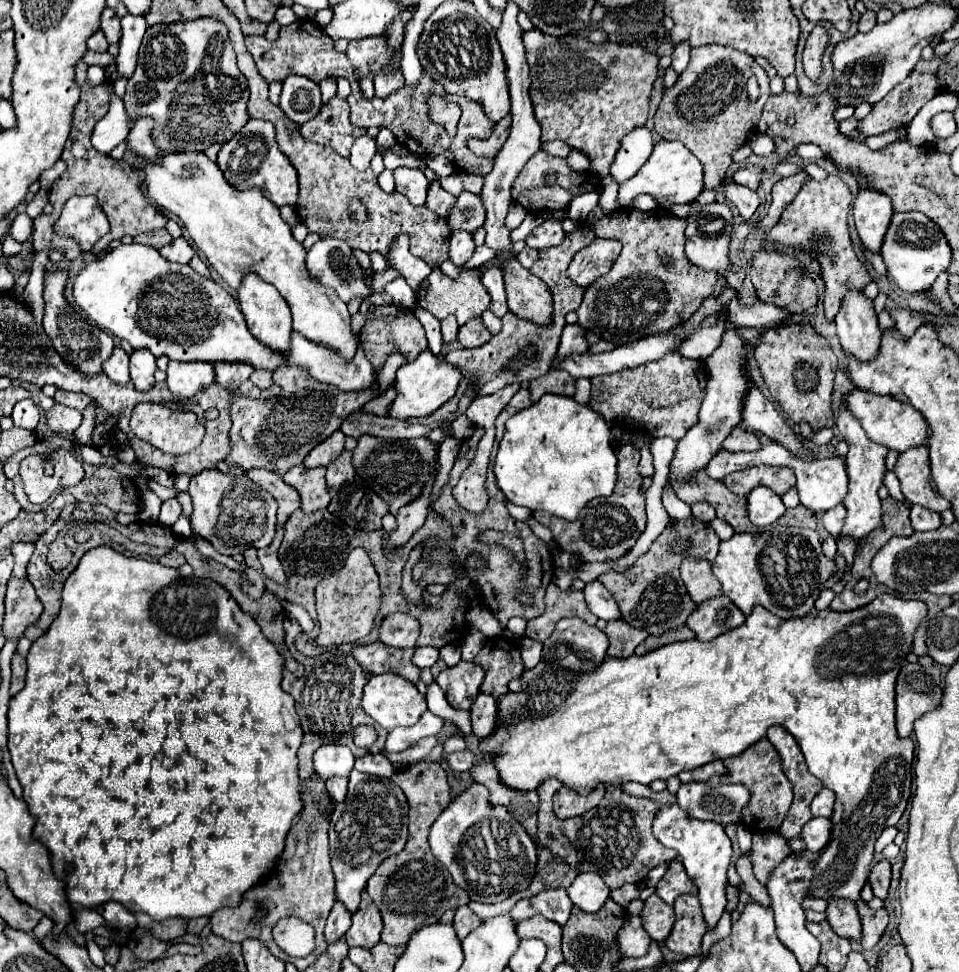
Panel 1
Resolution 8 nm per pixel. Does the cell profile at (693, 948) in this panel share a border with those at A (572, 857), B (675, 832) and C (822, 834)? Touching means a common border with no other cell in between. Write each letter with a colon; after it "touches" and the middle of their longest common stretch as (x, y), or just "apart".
A: apart
B: touches (701, 912)
C: apart

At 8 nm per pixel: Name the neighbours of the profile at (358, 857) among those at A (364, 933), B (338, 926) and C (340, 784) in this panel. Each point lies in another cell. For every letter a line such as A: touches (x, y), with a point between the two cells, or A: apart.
A: touches (359, 903)
B: touches (344, 907)
C: touches (346, 792)

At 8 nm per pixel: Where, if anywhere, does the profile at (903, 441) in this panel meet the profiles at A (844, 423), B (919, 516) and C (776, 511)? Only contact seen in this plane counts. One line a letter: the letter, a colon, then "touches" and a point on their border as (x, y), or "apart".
A: touches (863, 428)
B: apart
C: apart

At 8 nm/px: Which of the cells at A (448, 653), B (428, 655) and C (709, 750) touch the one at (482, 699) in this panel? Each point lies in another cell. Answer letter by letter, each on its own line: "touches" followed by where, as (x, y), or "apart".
A: apart
B: apart
C: touches (494, 723)

